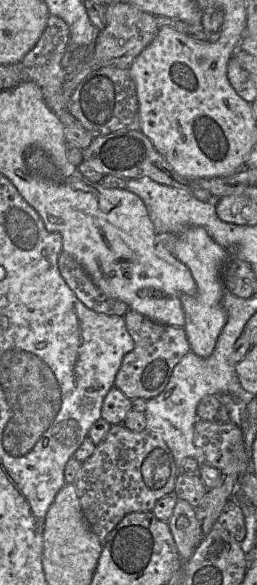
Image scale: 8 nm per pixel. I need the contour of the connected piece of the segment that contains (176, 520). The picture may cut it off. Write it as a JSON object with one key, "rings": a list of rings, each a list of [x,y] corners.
{"rings":[[[177,499],[168,524],[181,559],[187,561],[204,538],[195,508],[186,500]]]}

